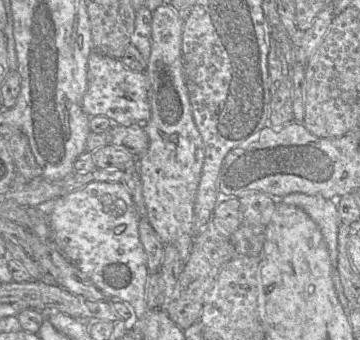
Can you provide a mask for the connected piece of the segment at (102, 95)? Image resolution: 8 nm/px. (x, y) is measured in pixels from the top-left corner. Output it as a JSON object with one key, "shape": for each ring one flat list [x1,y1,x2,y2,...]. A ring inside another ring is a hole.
{"shape":[[93,51,88,59,88,86,83,97,82,108,90,117,106,116,115,124,130,126,148,122,151,117,148,100,148,79,145,73,134,72,120,59]]}

